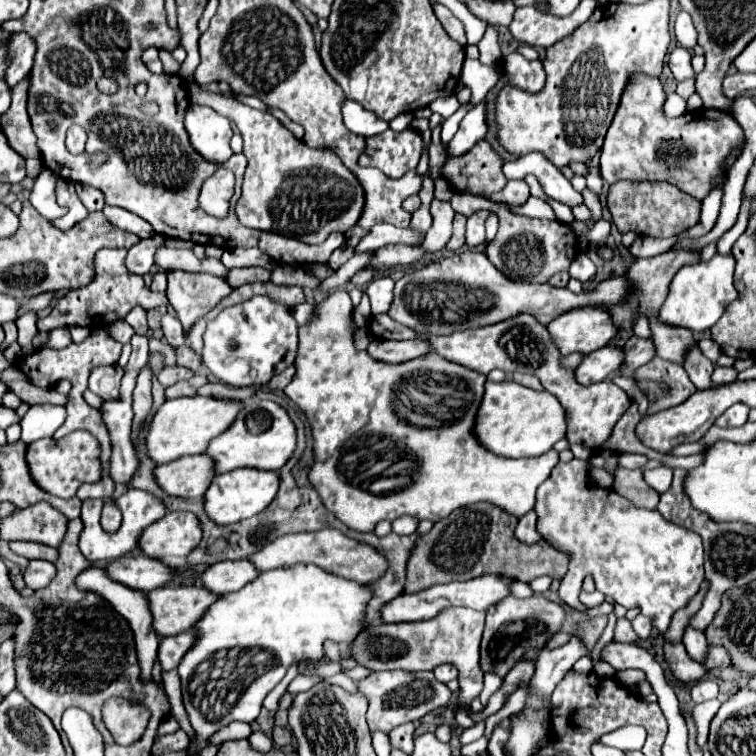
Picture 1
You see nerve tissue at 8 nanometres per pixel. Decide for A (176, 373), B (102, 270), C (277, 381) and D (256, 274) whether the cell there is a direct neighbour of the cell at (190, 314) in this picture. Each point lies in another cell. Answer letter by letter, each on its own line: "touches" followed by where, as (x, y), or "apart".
A: apart
B: touches (167, 298)
C: apart
D: touches (229, 283)

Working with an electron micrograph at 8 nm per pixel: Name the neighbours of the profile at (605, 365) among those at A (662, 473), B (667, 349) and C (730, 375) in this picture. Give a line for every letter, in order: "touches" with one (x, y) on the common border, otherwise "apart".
A: apart
B: apart
C: apart

